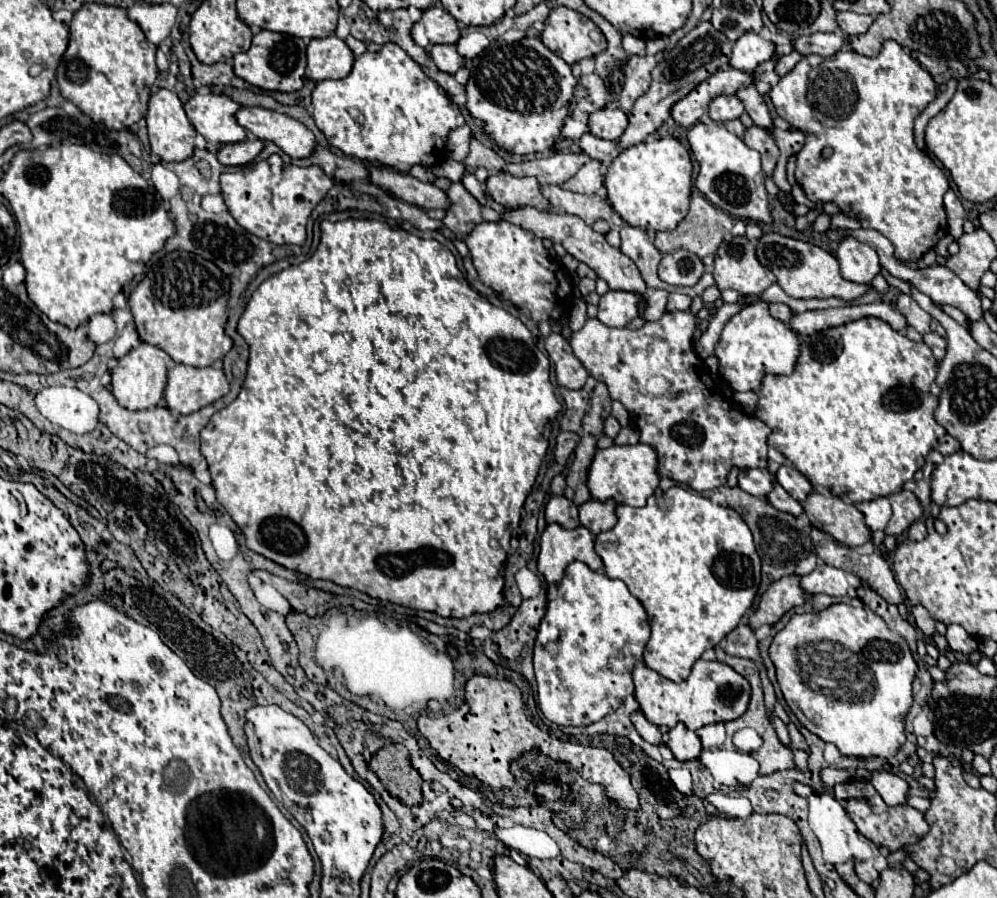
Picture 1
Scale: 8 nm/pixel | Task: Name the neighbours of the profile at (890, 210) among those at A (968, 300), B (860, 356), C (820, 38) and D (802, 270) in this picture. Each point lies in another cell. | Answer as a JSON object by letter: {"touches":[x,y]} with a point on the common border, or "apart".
{"A":{"touches":[887,239]},"B":"apart","C":{"touches":[826,57]},"D":"apart"}

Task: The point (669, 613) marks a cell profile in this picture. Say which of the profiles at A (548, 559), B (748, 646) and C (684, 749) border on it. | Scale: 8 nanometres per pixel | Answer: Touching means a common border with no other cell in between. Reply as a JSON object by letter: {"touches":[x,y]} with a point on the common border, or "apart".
{"A":{"touches":[597,552]},"B":{"touches":[731,630]},"C":"apart"}

